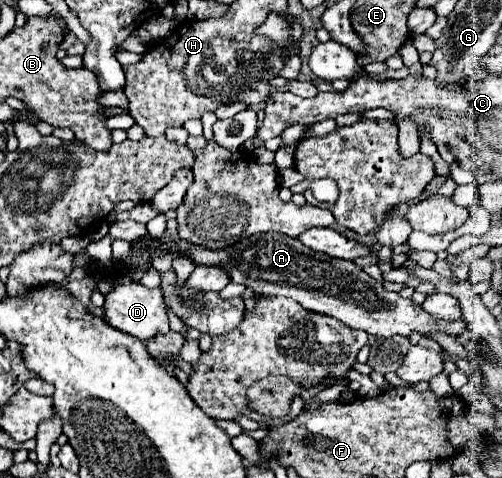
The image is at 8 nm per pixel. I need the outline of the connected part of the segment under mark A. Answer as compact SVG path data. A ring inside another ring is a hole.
M167 221L167 231L163 235L163 243L173 251L173 255L189 255L197 265L217 265L225 267L231 281L251 287L261 295L279 295L295 299L307 311L331 315L343 321L349 327L367 331L373 337L393 337L411 333L421 333L425 337L433 333L445 333L459 337L467 329L467 321L441 321L433 315L425 313L421 305L415 305L411 299L403 299L397 293L385 293L381 281L371 279L361 267L353 261L343 261L329 257L325 253L311 251L299 239L267 231L267 235L253 235L243 239L237 245L227 249L209 251L199 245L185 243L177 237L177 223Z

